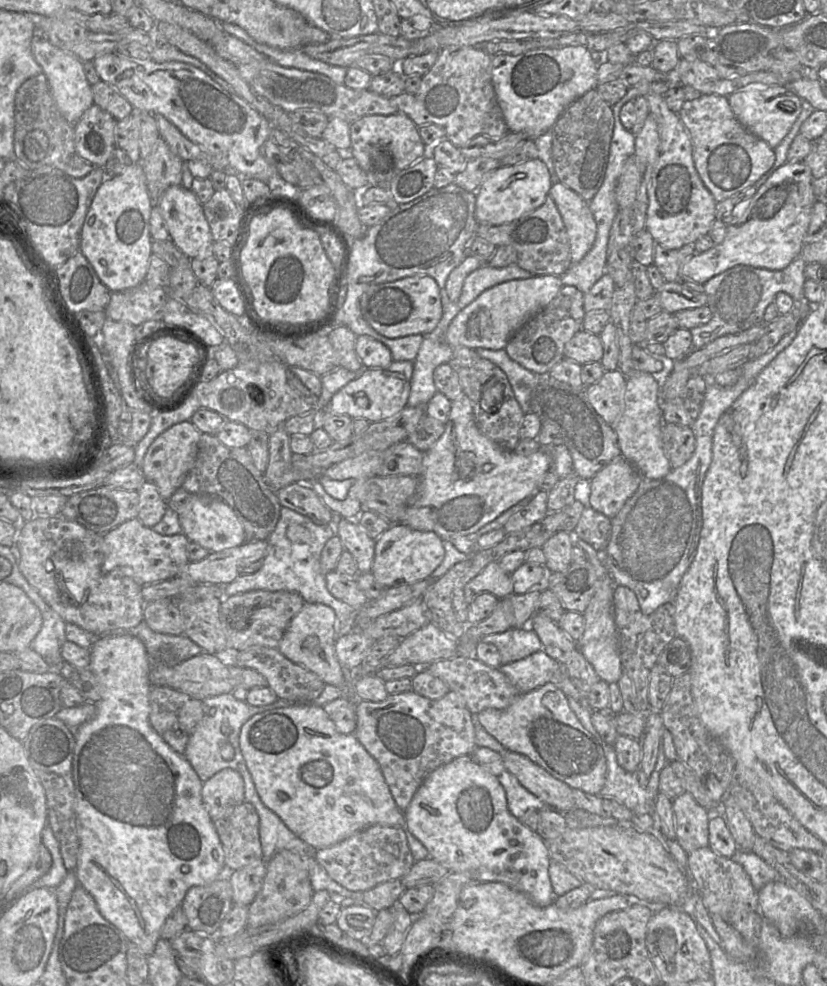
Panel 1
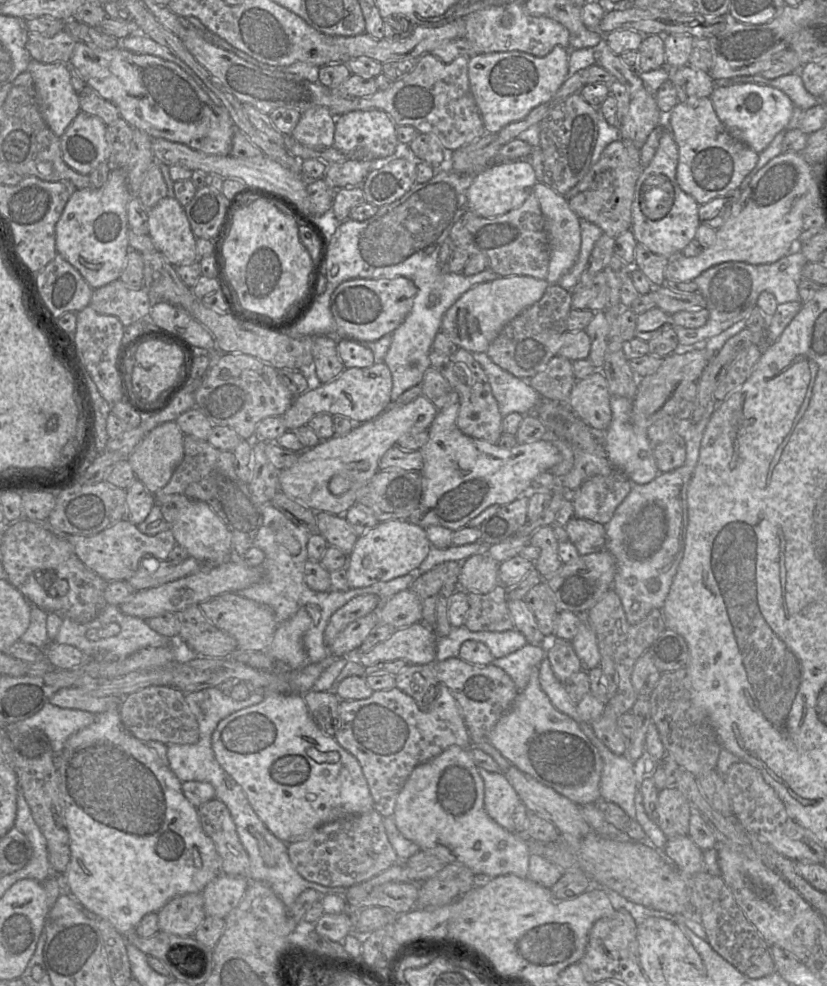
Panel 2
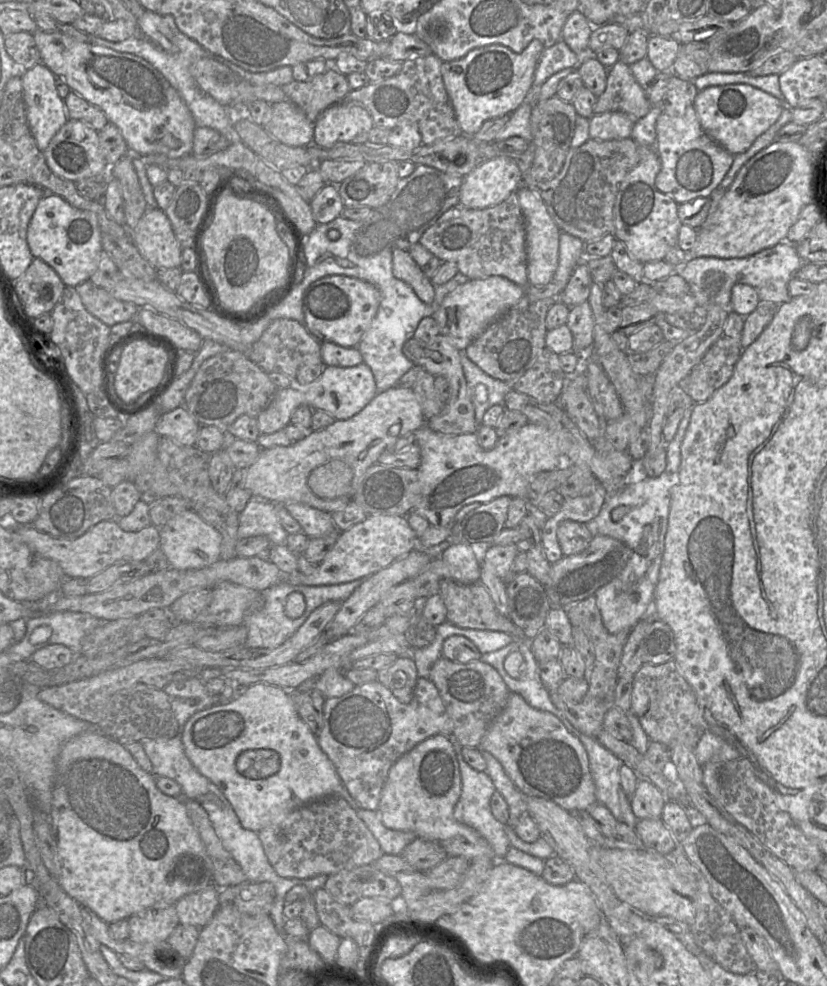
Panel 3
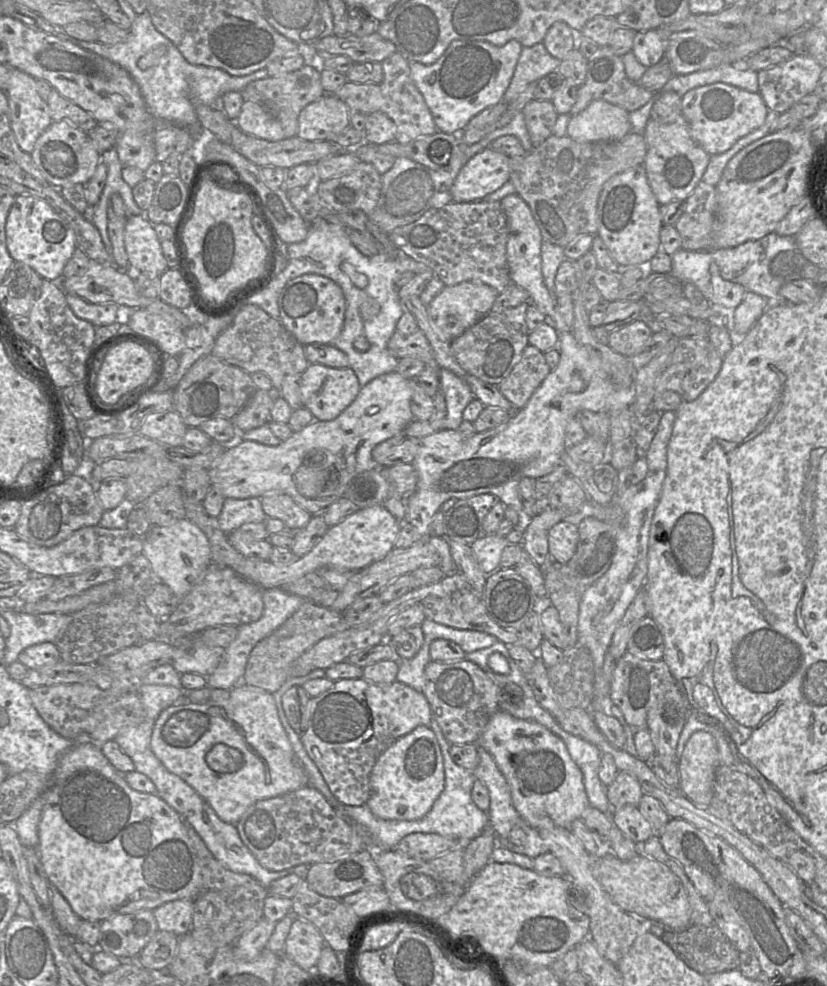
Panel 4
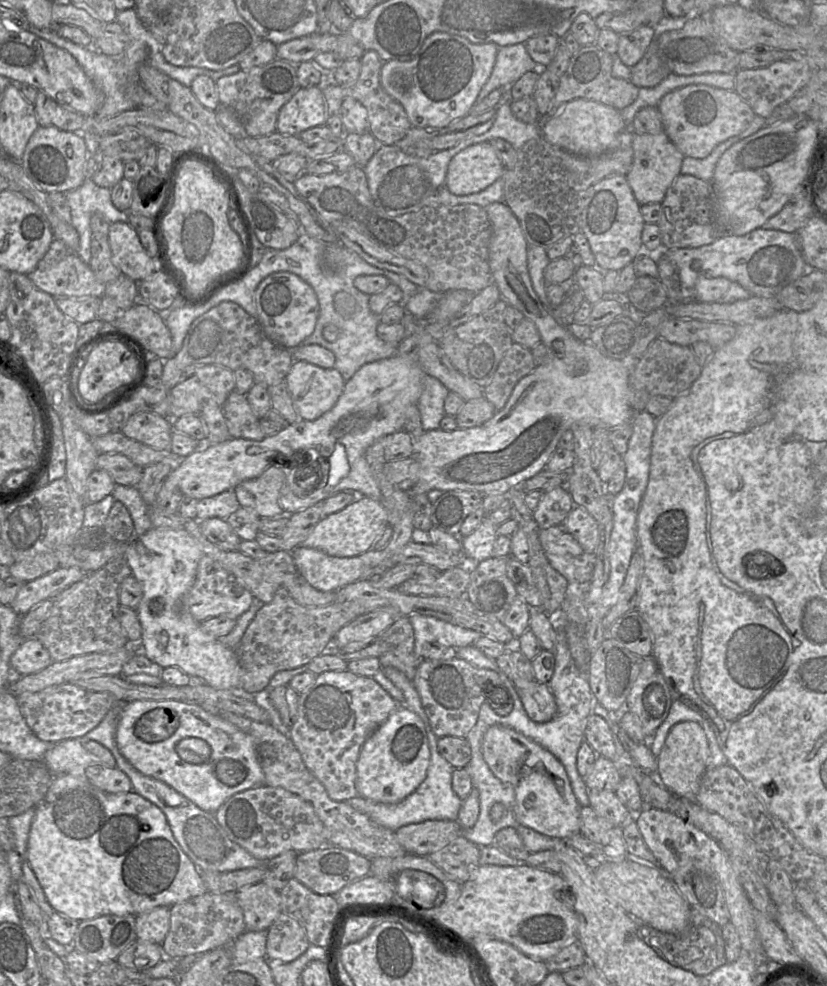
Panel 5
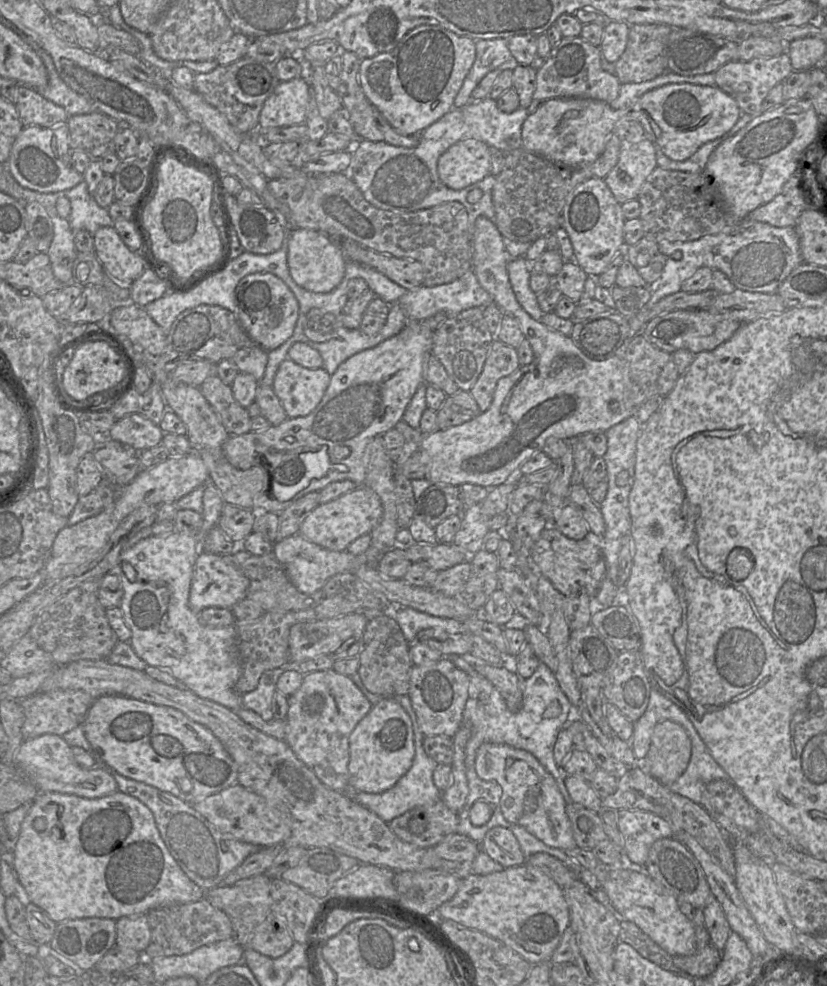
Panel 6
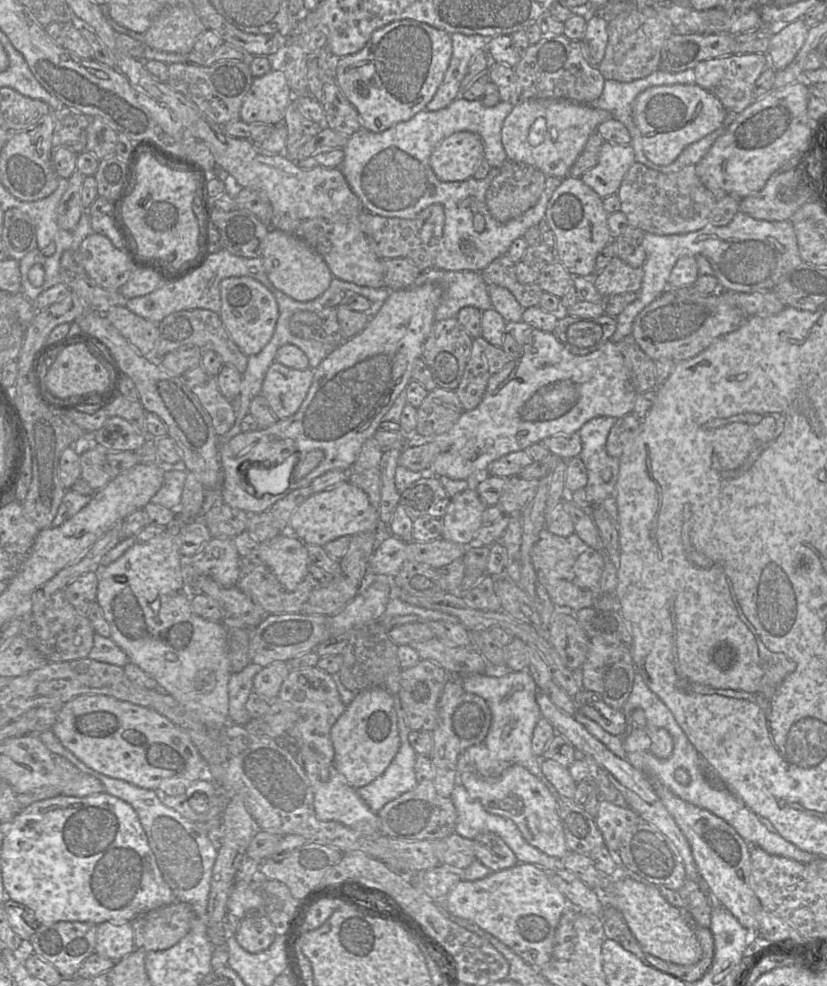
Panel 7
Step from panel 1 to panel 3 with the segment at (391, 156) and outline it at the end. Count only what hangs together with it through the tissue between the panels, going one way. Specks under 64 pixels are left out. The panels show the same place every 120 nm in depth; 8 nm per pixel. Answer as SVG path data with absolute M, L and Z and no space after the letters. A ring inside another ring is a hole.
M334 104L314 121L313 144L331 148L365 136L374 127L369 112L362 105Z

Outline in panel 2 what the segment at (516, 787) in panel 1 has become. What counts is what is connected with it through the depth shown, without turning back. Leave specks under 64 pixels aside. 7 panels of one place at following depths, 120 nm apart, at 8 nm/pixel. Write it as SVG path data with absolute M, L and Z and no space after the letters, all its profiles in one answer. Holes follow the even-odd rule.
M479 768L484 781L484 808L497 824L509 832L516 832L513 813L522 804L518 794L503 772L487 772Z

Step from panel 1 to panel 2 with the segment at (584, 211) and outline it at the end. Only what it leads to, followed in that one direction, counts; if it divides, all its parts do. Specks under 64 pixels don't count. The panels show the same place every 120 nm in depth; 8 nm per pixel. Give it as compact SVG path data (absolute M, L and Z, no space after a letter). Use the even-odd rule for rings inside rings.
M537 182L532 193L539 201L549 238L550 260L546 280L556 284L575 264L581 248L581 219L571 210L565 198L542 182Z

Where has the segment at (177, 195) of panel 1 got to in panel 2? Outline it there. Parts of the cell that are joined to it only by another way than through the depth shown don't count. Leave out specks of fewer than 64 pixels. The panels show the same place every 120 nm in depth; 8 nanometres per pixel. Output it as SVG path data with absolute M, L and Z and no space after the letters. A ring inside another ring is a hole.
M174 197L162 199L148 216L148 235L156 251L174 266L197 262L196 236L182 206Z

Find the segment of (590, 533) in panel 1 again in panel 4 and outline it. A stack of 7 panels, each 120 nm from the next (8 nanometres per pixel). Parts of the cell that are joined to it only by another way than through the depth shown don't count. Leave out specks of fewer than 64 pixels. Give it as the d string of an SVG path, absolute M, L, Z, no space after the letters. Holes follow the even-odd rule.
M561 521L548 532L549 554L558 564L567 563L577 552L579 543L578 526Z

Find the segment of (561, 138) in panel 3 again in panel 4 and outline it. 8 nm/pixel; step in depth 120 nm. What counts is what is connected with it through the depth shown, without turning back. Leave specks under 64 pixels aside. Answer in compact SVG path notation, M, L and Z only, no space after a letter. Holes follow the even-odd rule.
M532 100L521 110L533 146L554 135L553 129L559 114L549 100Z

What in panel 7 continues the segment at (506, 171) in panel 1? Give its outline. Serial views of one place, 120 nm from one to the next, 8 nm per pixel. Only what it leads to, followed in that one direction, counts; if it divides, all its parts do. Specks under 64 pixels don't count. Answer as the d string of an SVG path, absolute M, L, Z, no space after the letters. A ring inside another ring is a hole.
M456 132L442 140L430 157L436 176L447 182L464 181L473 177L484 160L480 137L472 132Z

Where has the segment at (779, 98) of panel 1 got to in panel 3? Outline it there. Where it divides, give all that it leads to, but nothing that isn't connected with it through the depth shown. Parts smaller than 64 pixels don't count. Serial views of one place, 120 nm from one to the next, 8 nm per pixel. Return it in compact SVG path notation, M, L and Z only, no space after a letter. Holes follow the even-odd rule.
M748 84L707 87L698 92L693 102L703 131L732 155L746 152L779 119L784 105L784 99L779 100Z

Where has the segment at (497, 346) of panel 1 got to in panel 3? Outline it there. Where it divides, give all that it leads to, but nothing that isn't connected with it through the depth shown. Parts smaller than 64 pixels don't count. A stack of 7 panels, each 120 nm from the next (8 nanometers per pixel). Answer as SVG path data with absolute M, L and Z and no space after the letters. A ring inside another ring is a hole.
M504 277L470 279L448 293L432 317L438 323L440 334L463 352L490 323L524 299L525 287Z

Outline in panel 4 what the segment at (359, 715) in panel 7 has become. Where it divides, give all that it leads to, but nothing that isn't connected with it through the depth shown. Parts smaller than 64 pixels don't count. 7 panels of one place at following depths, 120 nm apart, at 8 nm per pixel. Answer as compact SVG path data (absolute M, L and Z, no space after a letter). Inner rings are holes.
M418 726L377 759L370 774L371 792L366 805L383 820L419 820L431 810L444 785L443 756L437 738L428 726Z

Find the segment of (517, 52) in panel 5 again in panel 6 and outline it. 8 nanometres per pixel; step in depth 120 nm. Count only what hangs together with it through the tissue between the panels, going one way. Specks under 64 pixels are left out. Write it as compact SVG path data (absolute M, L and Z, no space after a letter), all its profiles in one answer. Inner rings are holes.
M507 39L476 40L475 62L454 101L454 108L472 101L472 92L480 81L491 71L504 70L519 65L514 62L507 46Z

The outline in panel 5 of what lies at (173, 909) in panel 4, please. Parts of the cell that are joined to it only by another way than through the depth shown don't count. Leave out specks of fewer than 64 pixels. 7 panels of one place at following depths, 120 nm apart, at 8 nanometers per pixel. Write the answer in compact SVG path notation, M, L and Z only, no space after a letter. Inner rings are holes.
M160 906L136 915L137 939L161 944L170 927L170 907Z

